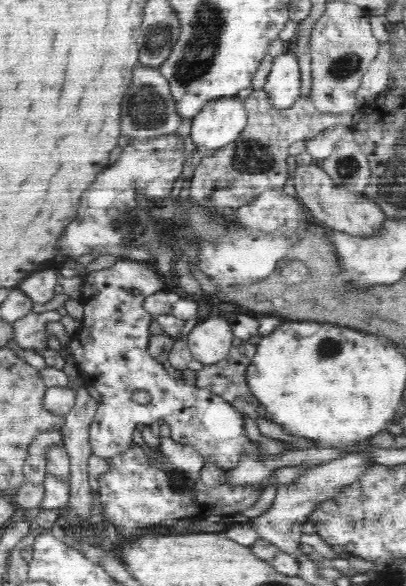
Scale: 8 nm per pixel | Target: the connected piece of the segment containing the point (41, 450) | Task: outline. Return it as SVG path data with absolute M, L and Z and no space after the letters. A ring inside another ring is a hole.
M45 430L29 445L23 472L26 481L35 485L42 484L46 468L46 452L51 445L63 445L60 430Z

